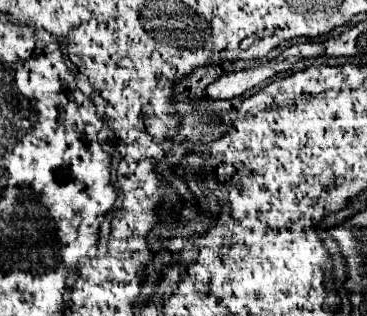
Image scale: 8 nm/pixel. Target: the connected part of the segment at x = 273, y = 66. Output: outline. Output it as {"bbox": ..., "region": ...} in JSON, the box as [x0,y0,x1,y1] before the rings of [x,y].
{"bbox":[205,60,291,100],"region":[[[274,60],[265,65],[249,68],[248,70],[225,72],[219,80],[205,88],[205,98],[209,100],[231,100],[239,94],[255,87],[260,82],[266,81],[274,74],[291,68],[291,60]]]}

